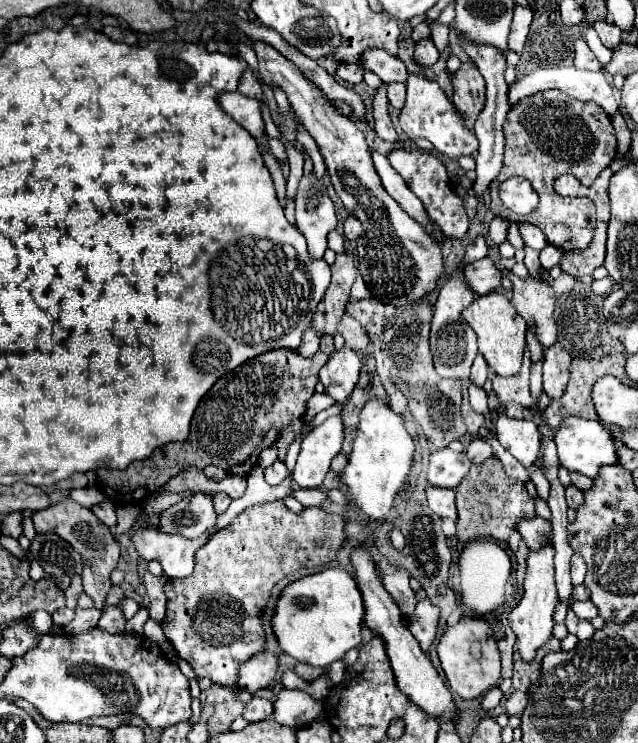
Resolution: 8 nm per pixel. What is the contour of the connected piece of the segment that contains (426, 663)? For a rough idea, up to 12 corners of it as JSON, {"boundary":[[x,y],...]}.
{"boundary":[[372,557],[352,563],[372,633],[398,687],[432,717],[454,721],[450,691],[384,591]]}

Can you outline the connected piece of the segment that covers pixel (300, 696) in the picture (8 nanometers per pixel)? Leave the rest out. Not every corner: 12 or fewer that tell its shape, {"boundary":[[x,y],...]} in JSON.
{"boundary":[[282,689],[274,721],[304,727],[322,705],[298,689]]}

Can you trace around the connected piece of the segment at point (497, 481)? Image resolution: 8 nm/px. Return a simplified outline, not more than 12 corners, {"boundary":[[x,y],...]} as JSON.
{"boundary":[[498,457],[472,465],[456,489],[456,535],[508,541],[536,517]]}

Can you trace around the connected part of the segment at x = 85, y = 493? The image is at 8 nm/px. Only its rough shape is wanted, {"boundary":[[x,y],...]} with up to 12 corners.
{"boundary":[[72,489],[68,497],[90,509],[106,499],[100,489]]}

